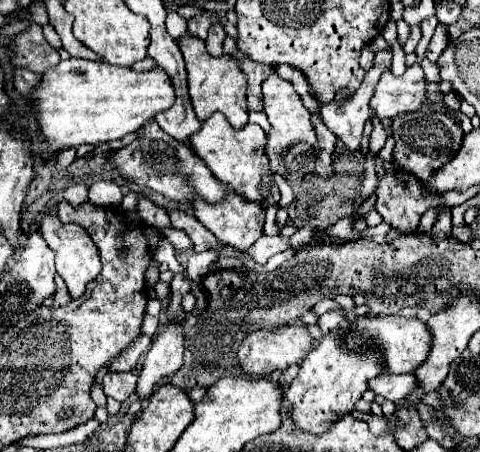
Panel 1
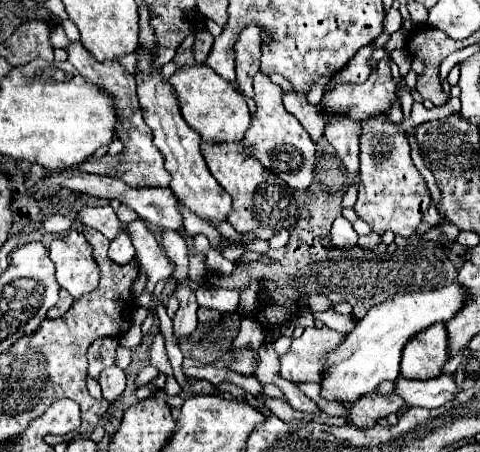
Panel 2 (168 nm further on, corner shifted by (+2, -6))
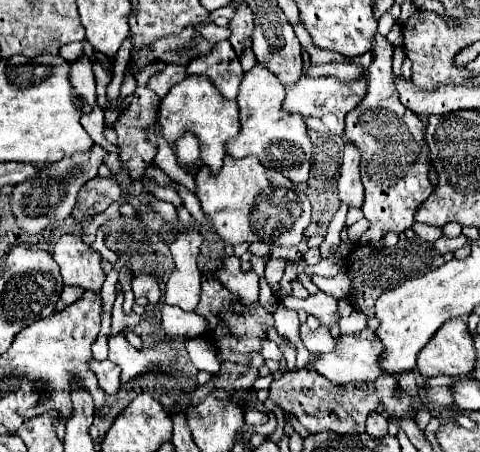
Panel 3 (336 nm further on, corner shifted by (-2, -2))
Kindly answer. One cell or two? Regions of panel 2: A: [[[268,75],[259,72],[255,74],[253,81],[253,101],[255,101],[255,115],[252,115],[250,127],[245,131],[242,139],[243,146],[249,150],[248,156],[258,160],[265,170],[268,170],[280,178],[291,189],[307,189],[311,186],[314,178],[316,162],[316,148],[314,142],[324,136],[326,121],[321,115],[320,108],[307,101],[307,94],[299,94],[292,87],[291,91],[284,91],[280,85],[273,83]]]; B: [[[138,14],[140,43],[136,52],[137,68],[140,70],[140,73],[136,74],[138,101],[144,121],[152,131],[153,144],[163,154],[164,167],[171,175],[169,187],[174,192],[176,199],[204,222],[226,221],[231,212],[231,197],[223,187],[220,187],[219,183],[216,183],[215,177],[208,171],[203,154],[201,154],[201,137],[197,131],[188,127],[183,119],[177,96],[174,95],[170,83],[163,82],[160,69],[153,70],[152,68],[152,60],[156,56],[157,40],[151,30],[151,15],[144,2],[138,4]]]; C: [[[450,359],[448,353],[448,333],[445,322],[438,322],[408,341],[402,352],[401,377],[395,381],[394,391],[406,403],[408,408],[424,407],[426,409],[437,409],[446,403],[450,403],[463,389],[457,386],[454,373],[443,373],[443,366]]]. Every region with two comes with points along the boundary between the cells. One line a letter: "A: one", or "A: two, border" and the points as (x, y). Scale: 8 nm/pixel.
A: two, border (284, 91), (281, 98), (283, 106), (298, 120), (313, 142)
B: one
C: two, border (441, 375), (439, 374), (424, 380), (401, 377)

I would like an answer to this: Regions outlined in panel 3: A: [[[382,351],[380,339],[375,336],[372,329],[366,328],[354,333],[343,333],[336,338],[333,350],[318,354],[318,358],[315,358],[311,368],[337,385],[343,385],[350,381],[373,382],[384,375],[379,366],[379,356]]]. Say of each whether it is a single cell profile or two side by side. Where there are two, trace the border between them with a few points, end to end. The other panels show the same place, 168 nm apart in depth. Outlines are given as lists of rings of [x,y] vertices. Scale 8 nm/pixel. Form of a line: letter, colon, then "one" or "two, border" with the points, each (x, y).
A: one

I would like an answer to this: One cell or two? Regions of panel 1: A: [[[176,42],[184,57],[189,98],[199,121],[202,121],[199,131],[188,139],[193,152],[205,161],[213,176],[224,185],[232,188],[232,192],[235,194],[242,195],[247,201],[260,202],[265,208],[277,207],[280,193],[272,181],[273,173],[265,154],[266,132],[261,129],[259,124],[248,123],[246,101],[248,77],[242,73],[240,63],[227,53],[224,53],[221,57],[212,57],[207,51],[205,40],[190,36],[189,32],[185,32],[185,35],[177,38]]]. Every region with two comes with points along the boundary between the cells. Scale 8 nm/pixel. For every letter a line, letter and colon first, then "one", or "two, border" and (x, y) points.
A: two, border (202, 121), (216, 111), (219, 111), (235, 128), (241, 128), (247, 121)

